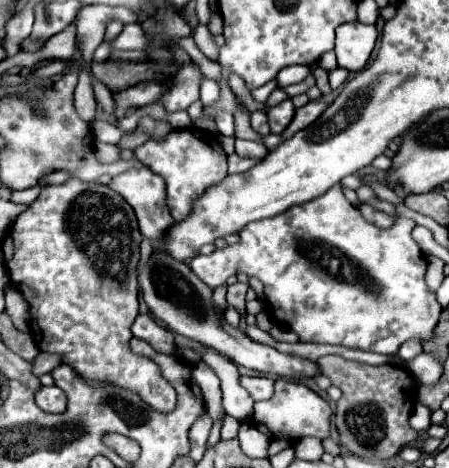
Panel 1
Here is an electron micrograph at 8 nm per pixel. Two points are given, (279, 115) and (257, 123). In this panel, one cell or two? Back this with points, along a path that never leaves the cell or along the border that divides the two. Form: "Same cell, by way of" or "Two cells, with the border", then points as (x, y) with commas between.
Two cells, with the border (265, 110), (266, 114), (268, 115), (270, 133)

